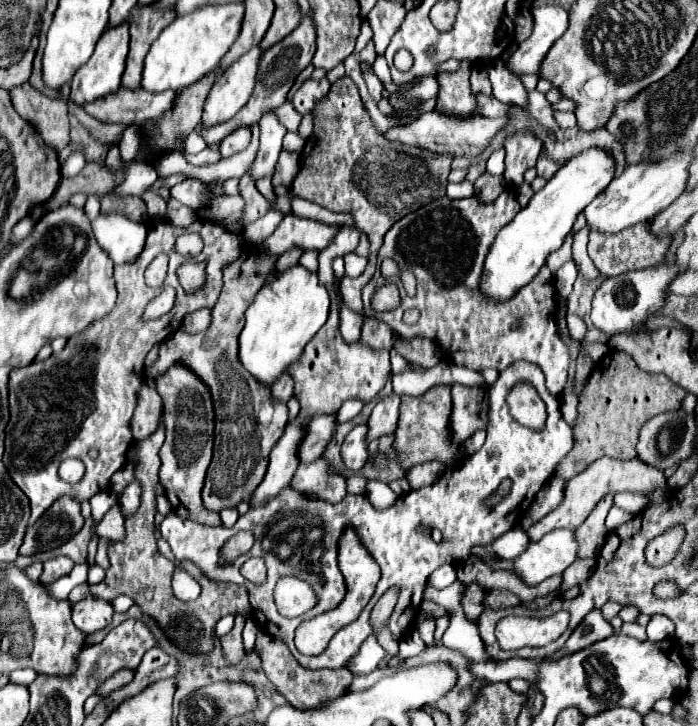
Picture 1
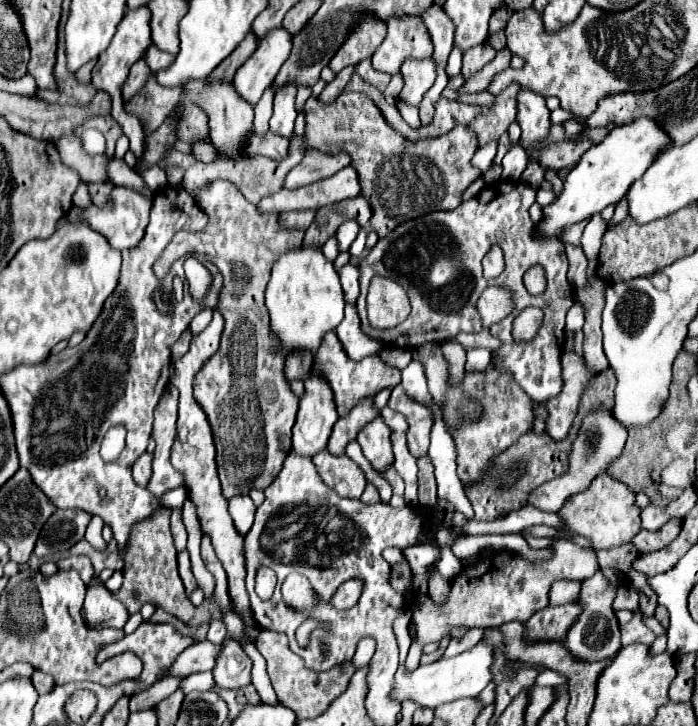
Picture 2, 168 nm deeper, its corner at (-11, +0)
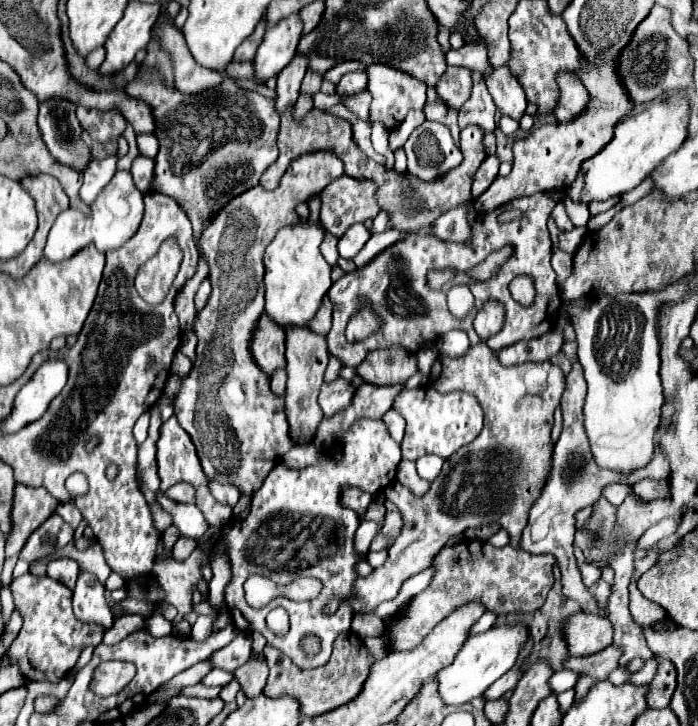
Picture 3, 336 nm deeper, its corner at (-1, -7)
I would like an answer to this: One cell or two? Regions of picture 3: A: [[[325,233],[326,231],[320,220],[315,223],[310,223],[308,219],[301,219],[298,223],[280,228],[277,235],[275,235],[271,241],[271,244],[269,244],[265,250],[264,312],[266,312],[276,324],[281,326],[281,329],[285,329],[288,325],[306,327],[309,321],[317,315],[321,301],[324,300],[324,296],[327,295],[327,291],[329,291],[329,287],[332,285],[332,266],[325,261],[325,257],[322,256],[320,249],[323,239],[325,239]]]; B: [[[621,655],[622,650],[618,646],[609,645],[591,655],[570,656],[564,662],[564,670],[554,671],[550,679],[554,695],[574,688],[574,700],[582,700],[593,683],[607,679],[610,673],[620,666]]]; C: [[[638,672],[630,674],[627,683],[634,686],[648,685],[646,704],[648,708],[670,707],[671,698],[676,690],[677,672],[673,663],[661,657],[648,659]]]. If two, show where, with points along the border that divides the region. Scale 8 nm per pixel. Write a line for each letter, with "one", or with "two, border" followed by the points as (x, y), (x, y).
A: one
B: two, border (564, 668), (575, 670), (579, 674), (579, 679), (574, 687)
C: two, border (661, 659), (654, 672), (648, 684)

